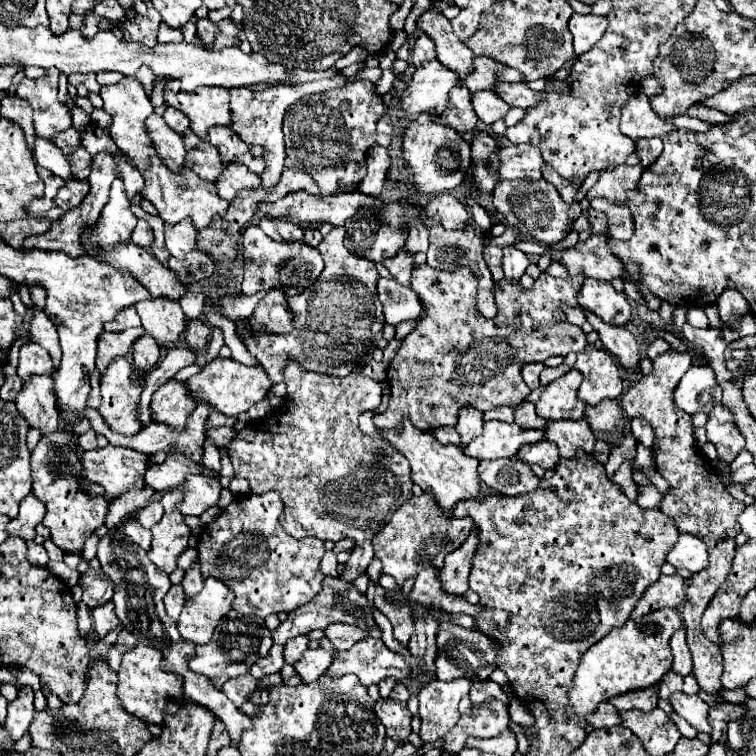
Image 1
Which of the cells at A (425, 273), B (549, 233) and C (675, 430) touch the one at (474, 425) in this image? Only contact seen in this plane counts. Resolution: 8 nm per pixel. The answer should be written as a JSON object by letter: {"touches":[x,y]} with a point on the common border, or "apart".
{"A":{"touches":[463,406]},"B":"apart","C":"apart"}

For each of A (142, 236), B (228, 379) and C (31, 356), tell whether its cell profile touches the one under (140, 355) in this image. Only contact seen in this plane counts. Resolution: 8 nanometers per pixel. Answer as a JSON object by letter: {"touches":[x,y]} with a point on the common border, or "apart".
{"A":"apart","B":"apart","C":"apart"}

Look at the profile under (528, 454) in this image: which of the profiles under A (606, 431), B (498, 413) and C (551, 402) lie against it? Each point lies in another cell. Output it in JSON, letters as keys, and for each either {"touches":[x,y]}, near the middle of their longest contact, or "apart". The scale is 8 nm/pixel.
{"A":"apart","B":"apart","C":"apart"}

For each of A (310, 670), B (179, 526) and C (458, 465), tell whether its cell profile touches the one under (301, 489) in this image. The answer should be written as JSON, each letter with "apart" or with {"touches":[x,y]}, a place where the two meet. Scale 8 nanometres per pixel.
{"A":"apart","B":"apart","C":{"touches":[406,459]}}

